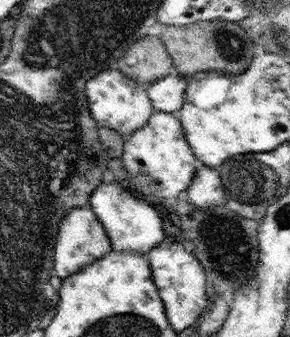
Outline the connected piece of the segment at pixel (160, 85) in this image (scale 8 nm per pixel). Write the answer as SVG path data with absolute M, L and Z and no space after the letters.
M174 67L166 77L150 81L145 86L154 110L176 114L183 106L186 88L187 77L180 75Z

